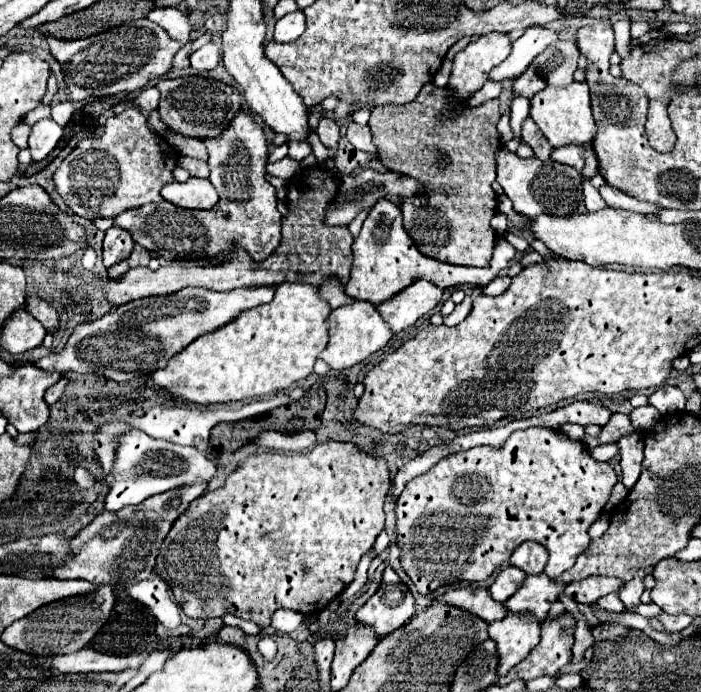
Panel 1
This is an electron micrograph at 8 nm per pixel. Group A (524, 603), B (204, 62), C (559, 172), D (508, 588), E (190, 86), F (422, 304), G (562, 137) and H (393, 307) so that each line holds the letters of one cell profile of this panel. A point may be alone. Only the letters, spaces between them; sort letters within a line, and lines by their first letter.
A
B
C
D
E
F H
G

